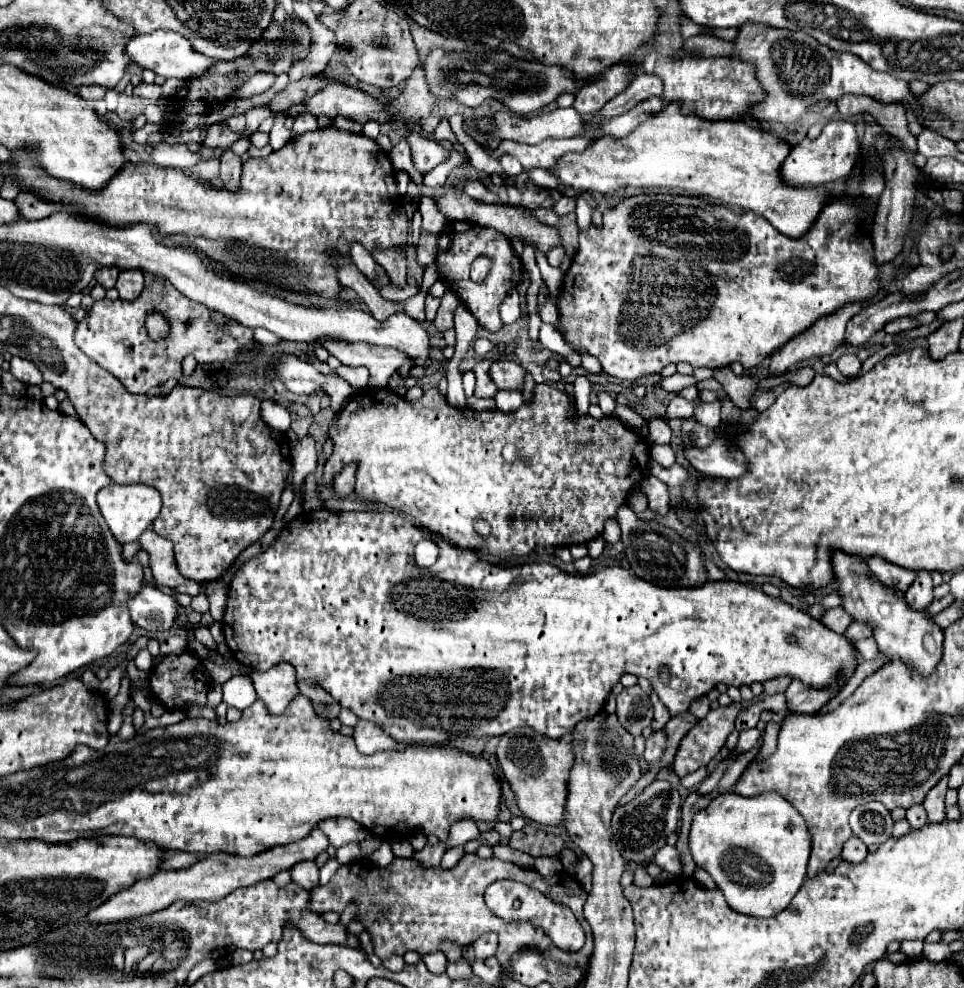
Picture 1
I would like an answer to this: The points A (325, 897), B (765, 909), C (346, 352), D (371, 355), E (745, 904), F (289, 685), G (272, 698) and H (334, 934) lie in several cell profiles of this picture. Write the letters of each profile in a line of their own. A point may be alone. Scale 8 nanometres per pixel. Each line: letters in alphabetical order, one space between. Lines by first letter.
A
B E
C D
F G
H

